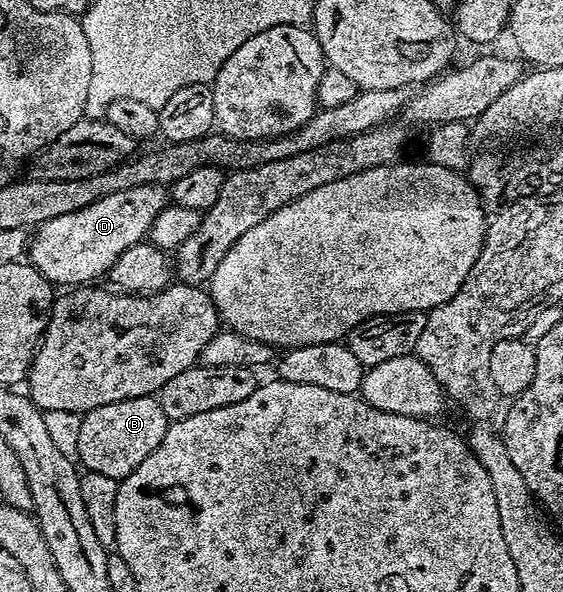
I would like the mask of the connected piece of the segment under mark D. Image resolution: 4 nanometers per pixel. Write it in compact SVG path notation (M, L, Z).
M138 185L123 191L113 191L111 195L89 203L89 207L69 211L69 215L57 215L38 226L29 237L29 263L56 287L82 287L94 282L99 279L95 277L110 272L113 263L126 249L140 244L148 236L154 219L168 204L169 193L162 185Z

